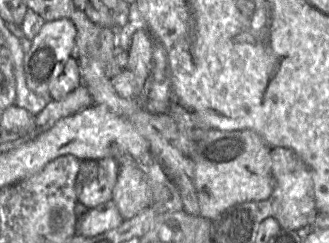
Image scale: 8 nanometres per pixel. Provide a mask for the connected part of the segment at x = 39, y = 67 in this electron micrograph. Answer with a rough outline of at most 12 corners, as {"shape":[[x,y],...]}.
{"shape":[[69,18],[45,21],[24,54],[28,88],[52,100],[50,83],[74,56]]}

